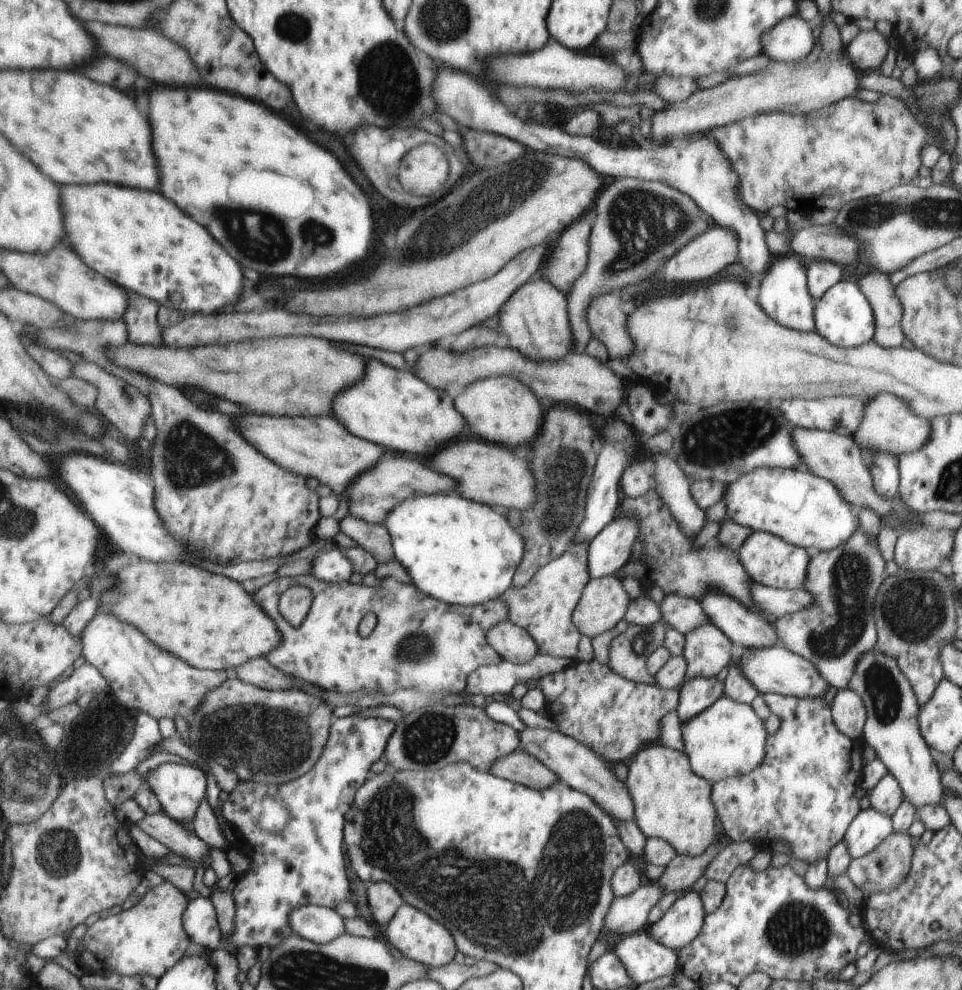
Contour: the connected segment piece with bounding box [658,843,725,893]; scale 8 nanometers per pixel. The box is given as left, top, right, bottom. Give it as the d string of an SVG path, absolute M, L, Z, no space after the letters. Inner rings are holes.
M720 843L710 845L705 853L695 857L677 854L667 864L665 872L658 880L661 887L665 888L665 893L692 889L698 878L705 873L708 865L724 847Z

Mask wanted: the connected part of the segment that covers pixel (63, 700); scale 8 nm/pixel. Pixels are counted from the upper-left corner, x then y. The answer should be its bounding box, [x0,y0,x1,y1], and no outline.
[42,662,109,716]

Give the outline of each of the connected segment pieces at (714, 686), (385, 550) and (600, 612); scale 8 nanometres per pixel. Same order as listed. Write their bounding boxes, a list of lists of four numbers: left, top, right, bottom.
[[676,677,725,723],[341,514,396,564],[572,574,628,639]]

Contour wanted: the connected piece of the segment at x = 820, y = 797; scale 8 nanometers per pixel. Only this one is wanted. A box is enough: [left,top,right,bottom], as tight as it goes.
[712,693,862,864]

